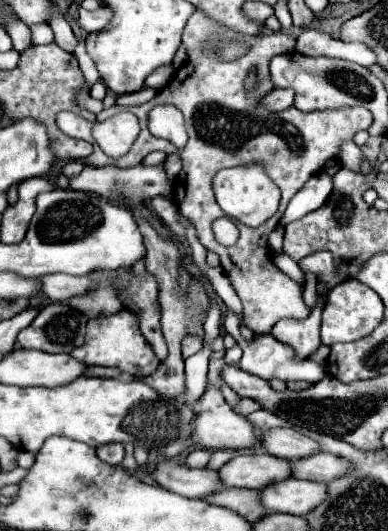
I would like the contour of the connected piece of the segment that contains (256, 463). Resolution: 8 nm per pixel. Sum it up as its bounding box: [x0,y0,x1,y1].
[218,453,290,489]

